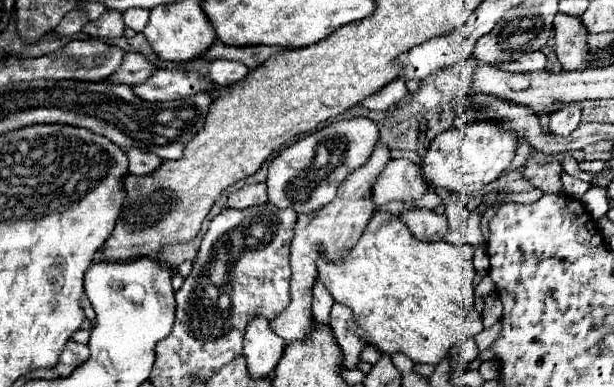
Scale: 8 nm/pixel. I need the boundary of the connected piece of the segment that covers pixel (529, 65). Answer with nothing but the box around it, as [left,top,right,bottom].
[495,52,547,72]

